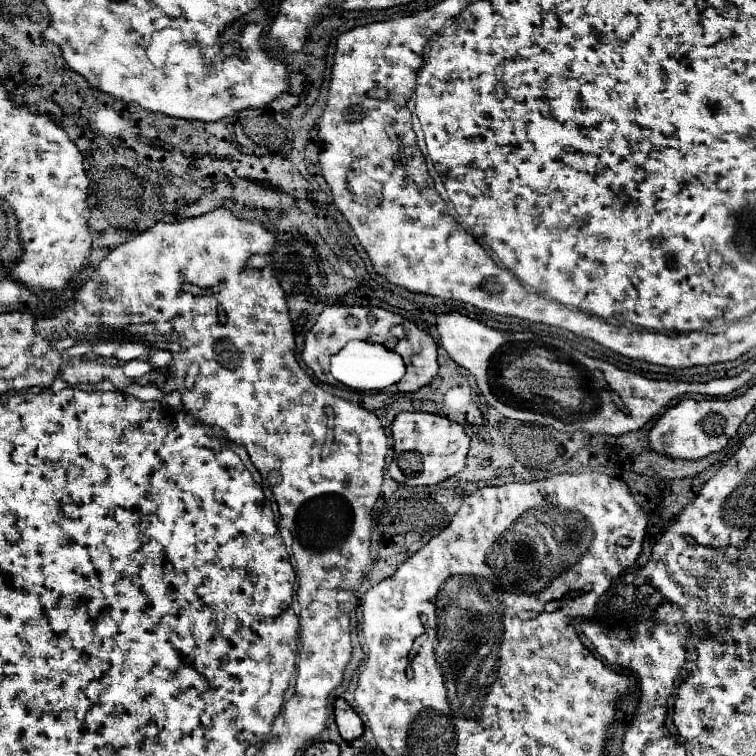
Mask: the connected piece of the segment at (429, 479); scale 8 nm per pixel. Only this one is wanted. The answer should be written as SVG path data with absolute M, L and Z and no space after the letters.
M401 412L397 414L397 418L393 420L393 450L395 450L395 458L389 466L389 476L399 482L399 484L407 484L407 486L431 486L431 484L439 484L443 480L447 480L449 476L461 472L465 468L465 456L469 450L469 436L463 432L463 426L447 420L445 416L439 414L429 414L429 412Z

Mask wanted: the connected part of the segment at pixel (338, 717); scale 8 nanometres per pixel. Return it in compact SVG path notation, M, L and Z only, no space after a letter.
M343 698L335 700L335 722L337 722L337 728L345 740L355 740L363 734L361 718Z

